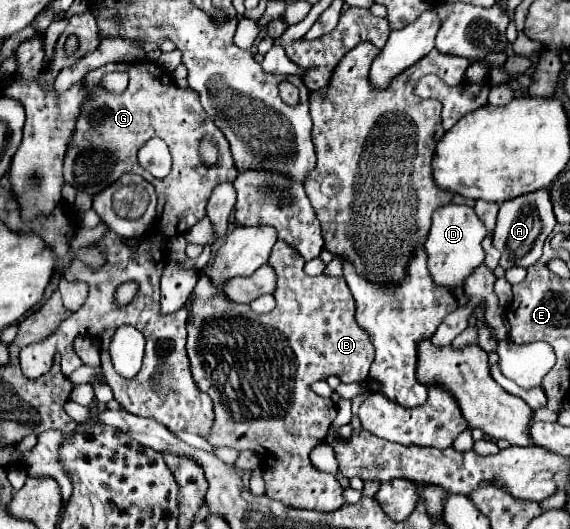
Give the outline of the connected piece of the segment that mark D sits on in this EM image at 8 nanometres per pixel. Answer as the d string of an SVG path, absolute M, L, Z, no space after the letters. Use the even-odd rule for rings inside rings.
M447 204L433 214L433 224L429 238L425 242L425 252L427 252L427 268L431 274L431 280L439 284L441 288L447 288L455 298L463 296L463 282L467 276L473 274L475 268L479 268L485 260L483 252L483 238L485 238L485 226L477 218L475 210L469 206L455 206Z

